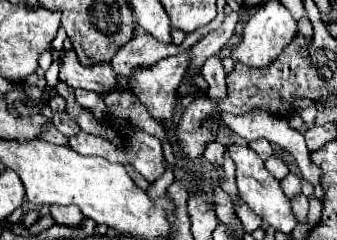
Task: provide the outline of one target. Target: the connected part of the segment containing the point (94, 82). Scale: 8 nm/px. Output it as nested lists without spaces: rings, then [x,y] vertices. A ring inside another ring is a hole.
[[[73,50],[65,52],[59,78],[71,88],[85,88],[93,92],[107,92],[111,86],[117,84],[117,76],[111,70],[109,62],[95,66],[81,66]]]

